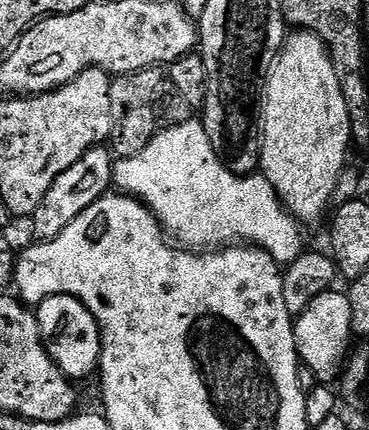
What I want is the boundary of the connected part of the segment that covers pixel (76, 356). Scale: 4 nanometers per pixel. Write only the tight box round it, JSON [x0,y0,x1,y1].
[35,296,100,382]

